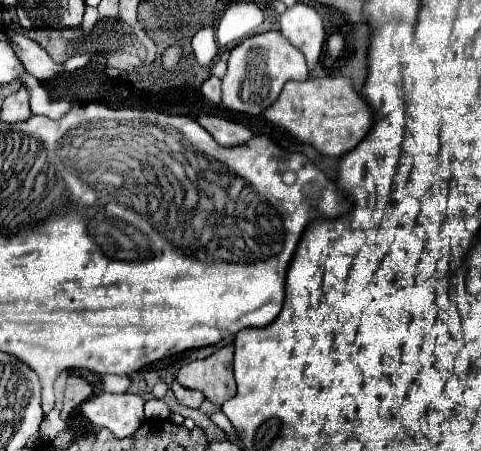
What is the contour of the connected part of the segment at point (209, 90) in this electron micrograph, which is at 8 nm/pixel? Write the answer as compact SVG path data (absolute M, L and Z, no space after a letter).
M214 75L208 77L208 79L202 83L200 93L213 104L220 104L222 96L221 80L218 79L218 77L214 77Z

